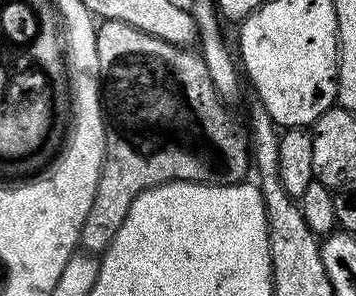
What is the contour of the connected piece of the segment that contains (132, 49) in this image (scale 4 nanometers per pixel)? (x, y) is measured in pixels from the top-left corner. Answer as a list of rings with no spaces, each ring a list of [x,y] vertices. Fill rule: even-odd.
[[[102,20],[98,24],[96,58],[100,58],[98,78],[102,93],[102,114],[106,118],[106,153],[102,163],[100,182],[96,186],[96,198],[92,198],[92,210],[88,210],[88,218],[84,218],[82,227],[80,244],[87,253],[105,252],[112,238],[116,238],[116,230],[120,230],[132,202],[144,190],[167,184],[170,180],[195,180],[197,184],[236,184],[247,179],[246,171],[250,172],[252,168],[251,142],[243,133],[242,136],[238,133],[238,124],[230,117],[231,109],[219,98],[201,55],[194,50],[189,52],[190,50],[189,47],[170,44],[152,34],[144,34],[144,30],[136,30],[136,26],[128,26],[119,20]]]

